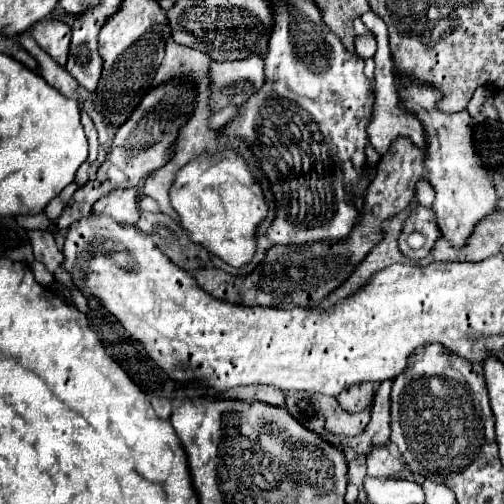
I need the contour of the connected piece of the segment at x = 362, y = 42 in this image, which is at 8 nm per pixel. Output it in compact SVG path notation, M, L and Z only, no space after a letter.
M367 34L367 36L357 36L357 48L355 48L357 56L361 56L363 60L371 58L375 54L375 36Z

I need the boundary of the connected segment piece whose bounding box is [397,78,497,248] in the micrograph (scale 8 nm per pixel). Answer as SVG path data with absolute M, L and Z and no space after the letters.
M403 78L401 84L397 84L397 88L405 108L411 110L425 128L427 172L429 172L429 182L437 194L433 202L437 226L443 238L447 238L447 242L453 242L453 246L461 248L469 240L469 234L473 234L477 222L497 210L495 186L489 178L489 172L485 170L485 164L477 158L473 150L471 118L467 112L457 112L457 114L439 112L435 108L435 102L441 98L441 94L431 86L423 86Z

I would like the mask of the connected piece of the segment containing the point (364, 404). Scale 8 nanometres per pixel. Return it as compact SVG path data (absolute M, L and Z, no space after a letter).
M361 382L357 386L349 386L349 390L343 390L337 396L337 402L343 406L347 412L361 412L371 406L373 402L373 384L371 382Z

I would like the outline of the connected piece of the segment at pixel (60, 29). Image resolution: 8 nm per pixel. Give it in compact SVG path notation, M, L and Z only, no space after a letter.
M41 20L29 30L29 34L37 42L37 46L41 46L41 50L45 50L59 66L65 66L69 58L69 42L71 42L69 26L65 26L63 22Z

